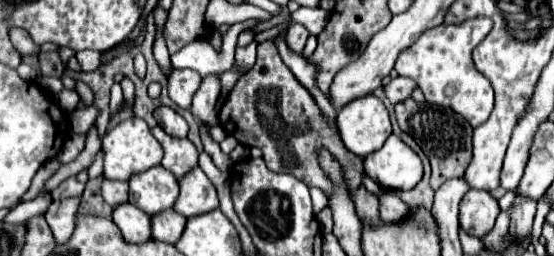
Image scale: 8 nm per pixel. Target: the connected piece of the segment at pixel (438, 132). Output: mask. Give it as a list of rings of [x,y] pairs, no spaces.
[[[414,99],[400,101],[398,105],[394,105],[394,109],[396,109],[396,119],[398,119],[400,129],[406,131],[408,135],[412,135],[414,141],[428,155],[430,165],[432,165],[430,185],[434,189],[438,189],[444,181],[448,181],[452,177],[464,175],[464,171],[472,159],[472,127],[470,127],[470,123],[466,123],[466,119],[462,119],[462,115],[458,115],[446,107],[438,107],[438,105],[432,105],[426,101],[418,103]]]

